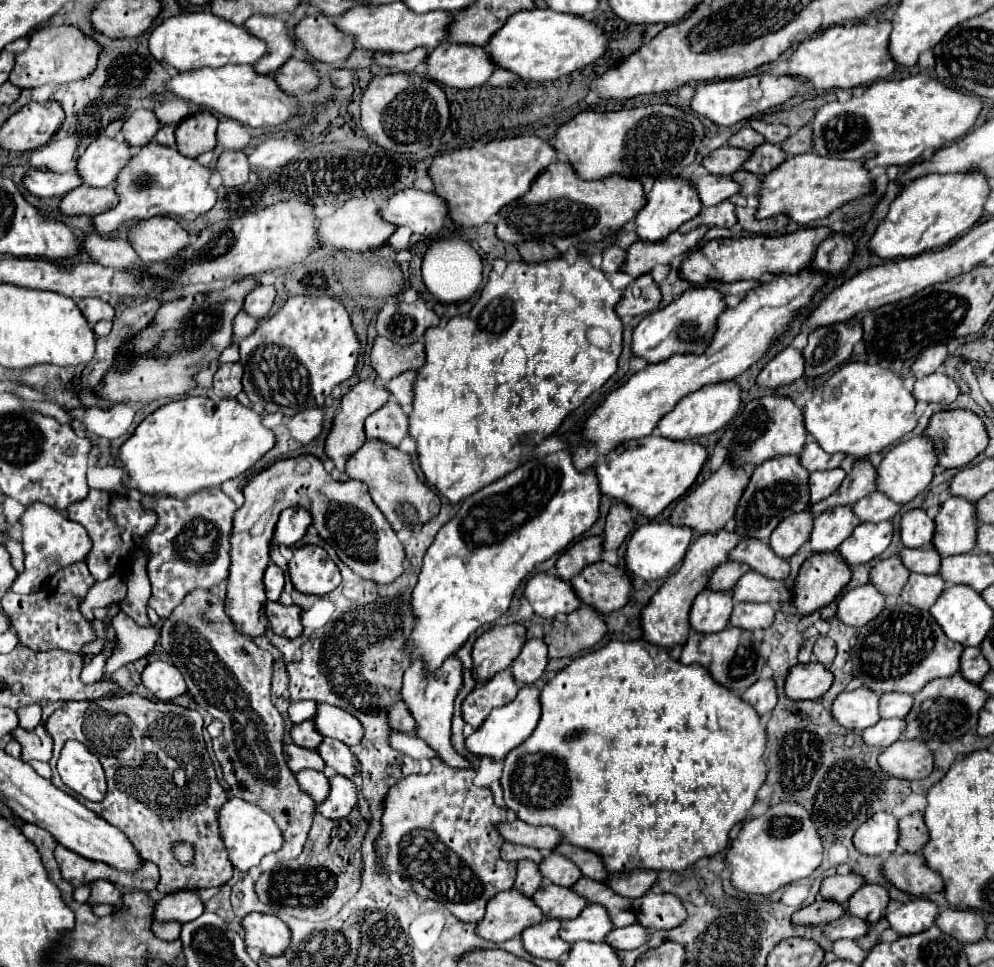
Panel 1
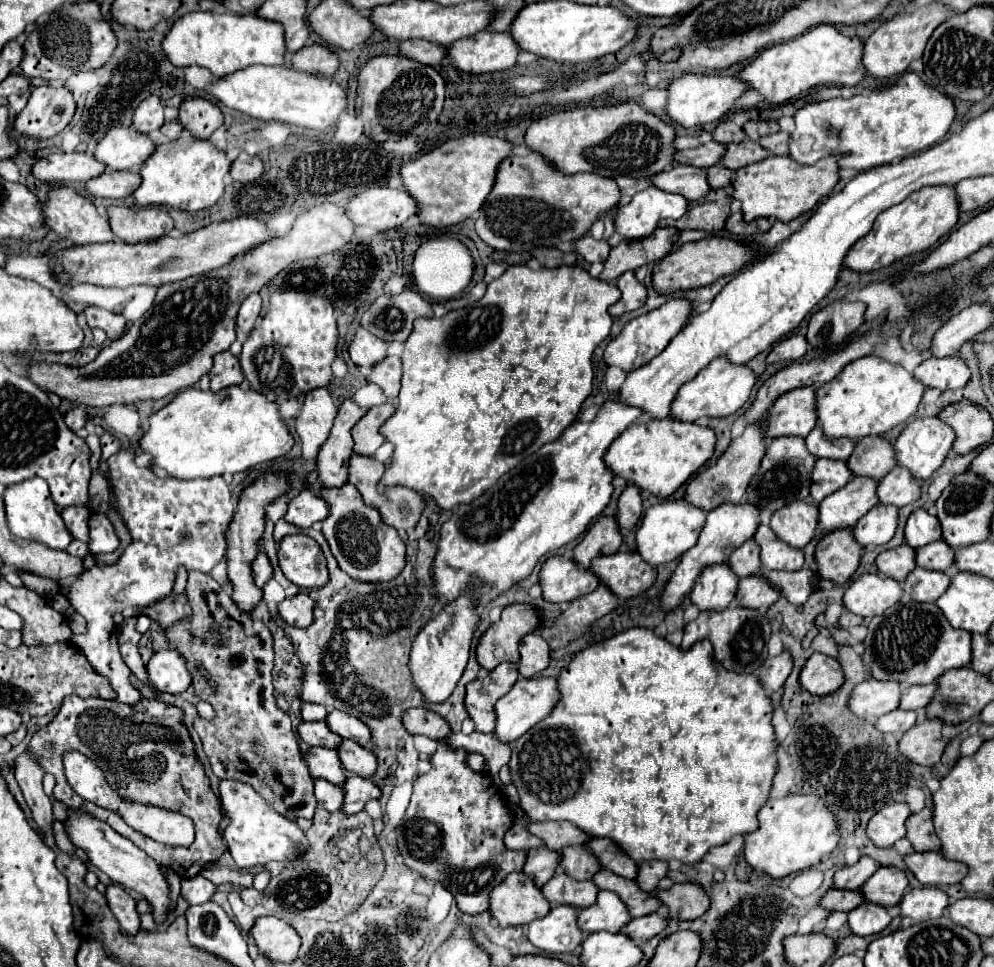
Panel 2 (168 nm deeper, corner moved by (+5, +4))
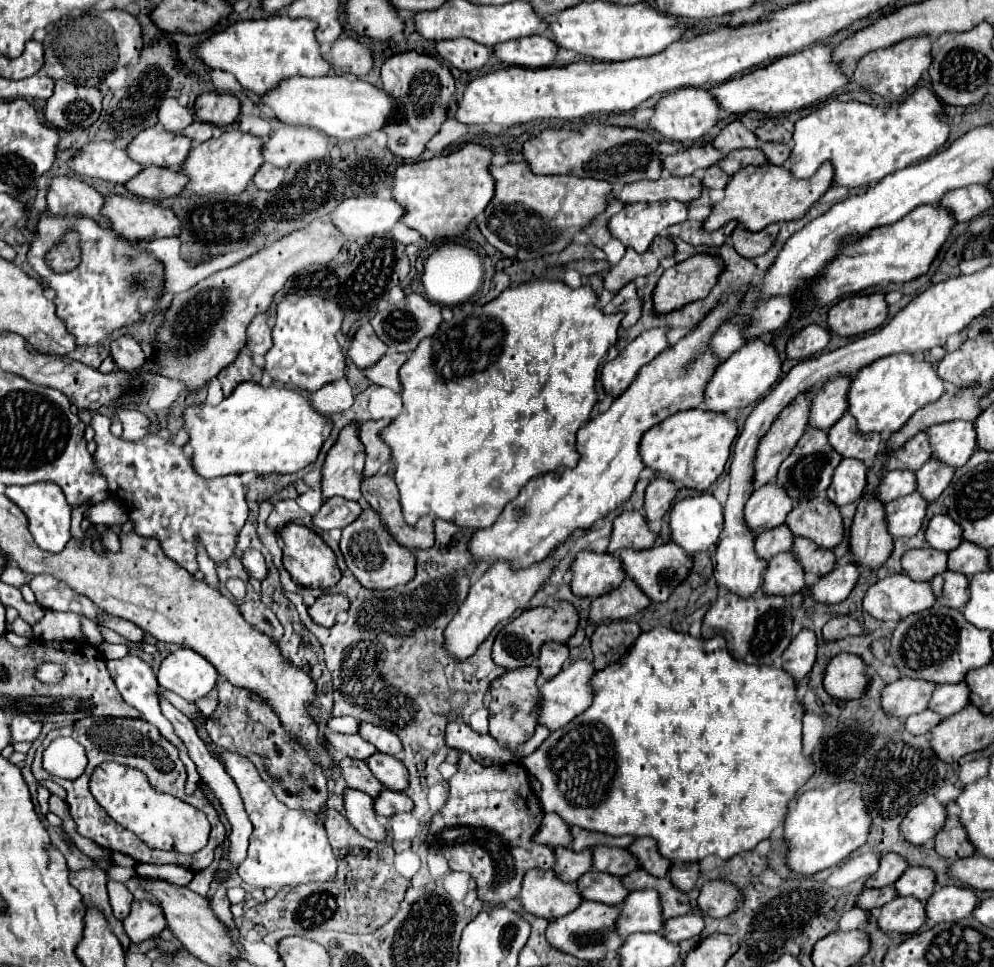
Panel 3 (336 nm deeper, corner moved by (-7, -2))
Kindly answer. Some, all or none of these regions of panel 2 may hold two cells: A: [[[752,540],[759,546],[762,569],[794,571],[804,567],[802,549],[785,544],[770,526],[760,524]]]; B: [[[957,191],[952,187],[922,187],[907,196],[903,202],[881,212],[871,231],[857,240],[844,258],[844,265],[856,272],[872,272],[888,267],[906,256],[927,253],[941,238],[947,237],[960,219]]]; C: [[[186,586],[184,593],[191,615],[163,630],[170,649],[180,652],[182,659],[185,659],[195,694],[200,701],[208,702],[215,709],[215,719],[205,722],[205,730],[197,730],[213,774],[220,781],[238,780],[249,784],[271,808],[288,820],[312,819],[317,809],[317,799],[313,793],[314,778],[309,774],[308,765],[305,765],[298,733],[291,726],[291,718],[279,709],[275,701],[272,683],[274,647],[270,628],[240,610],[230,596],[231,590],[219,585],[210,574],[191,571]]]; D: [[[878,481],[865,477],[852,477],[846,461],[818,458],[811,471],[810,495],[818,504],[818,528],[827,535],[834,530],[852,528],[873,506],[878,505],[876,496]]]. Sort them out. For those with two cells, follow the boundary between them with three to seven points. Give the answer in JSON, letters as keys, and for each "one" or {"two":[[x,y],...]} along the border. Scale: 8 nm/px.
{"A":"one","B":"one","C":"one","D":{"two":[[851,476],[839,489],[829,493],[820,503]]}}

